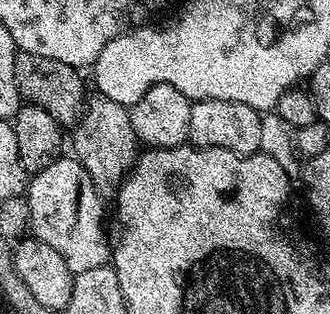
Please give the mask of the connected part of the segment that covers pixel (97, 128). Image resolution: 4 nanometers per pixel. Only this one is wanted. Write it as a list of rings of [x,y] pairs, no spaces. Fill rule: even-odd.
[[[104,95],[104,105],[100,101],[96,109],[92,109],[92,115],[88,115],[88,119],[86,119],[86,113],[82,112],[80,120],[71,128],[71,131],[71,154],[87,169],[93,183],[103,188],[105,192],[106,190],[109,193],[115,192],[124,176],[135,167],[138,158],[138,150],[136,151],[138,140],[134,133],[131,110],[123,107],[118,101],[106,103]]]

